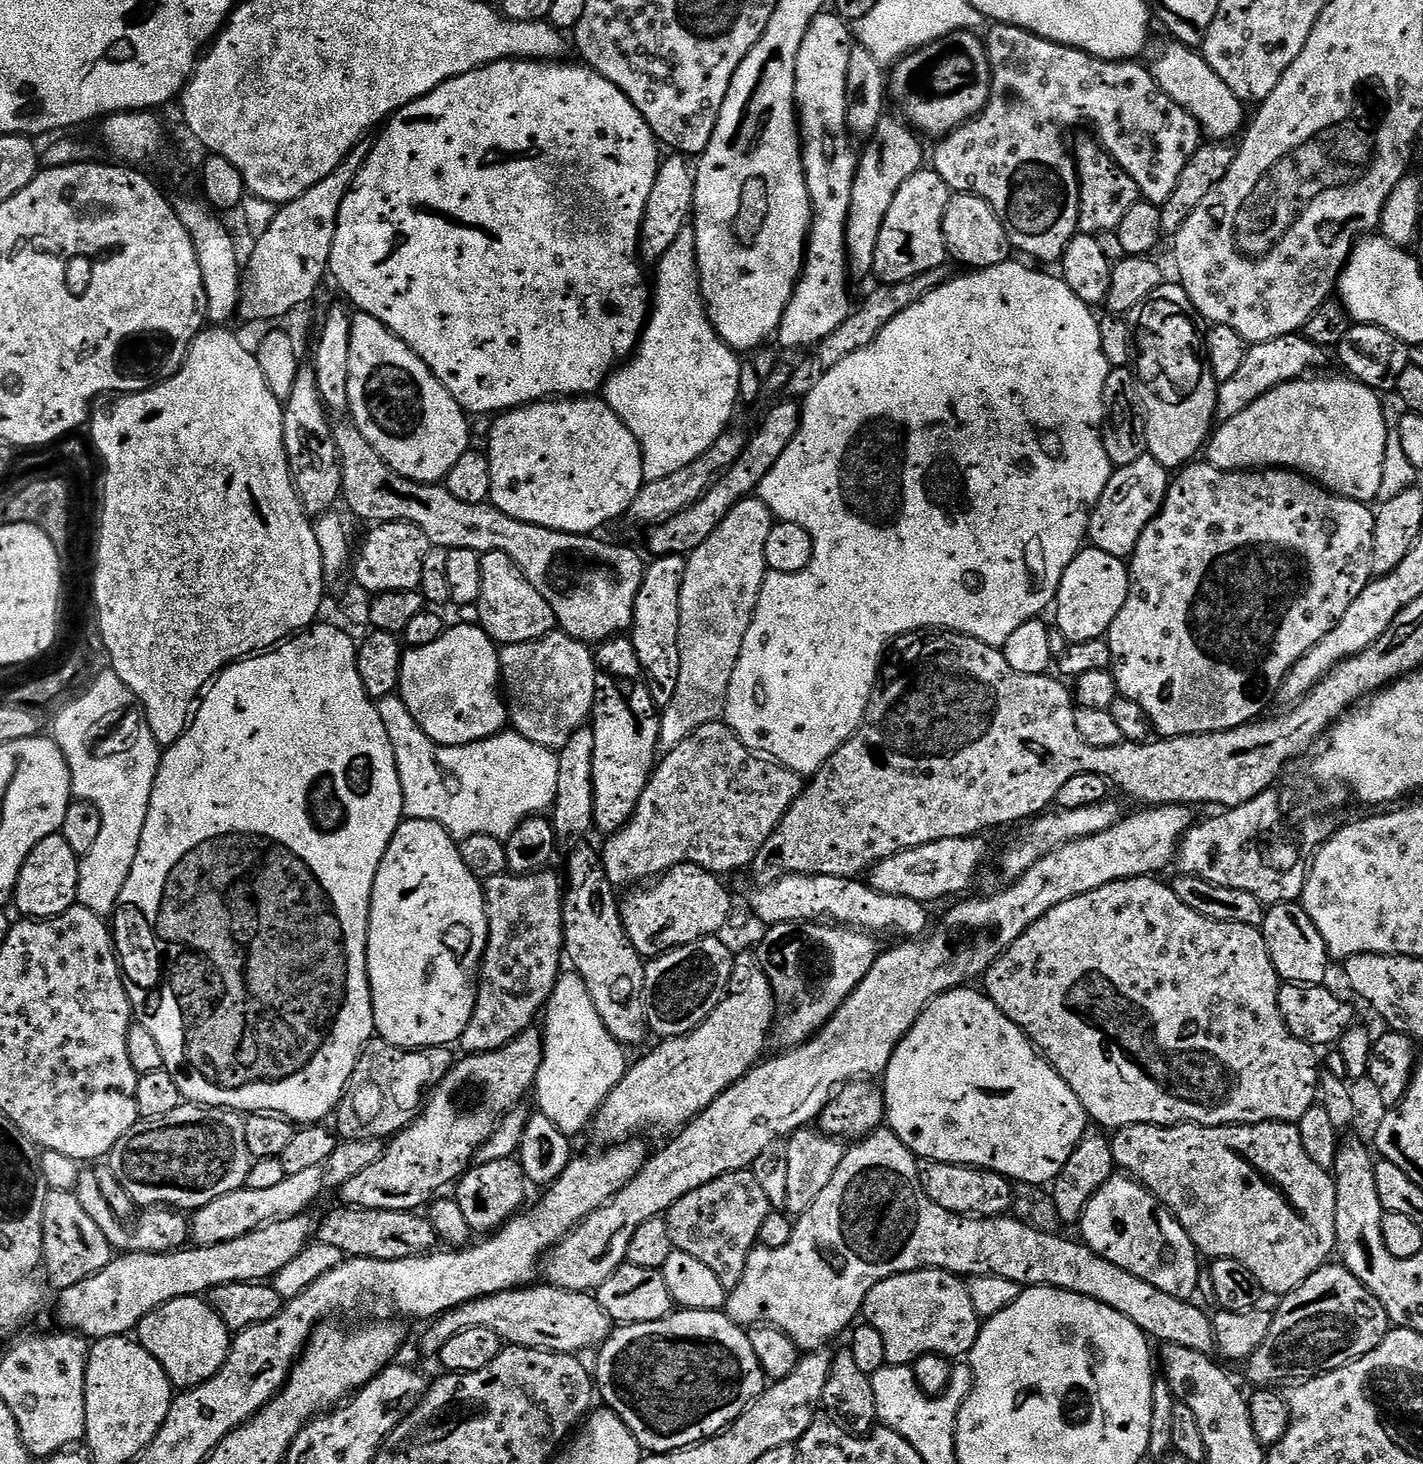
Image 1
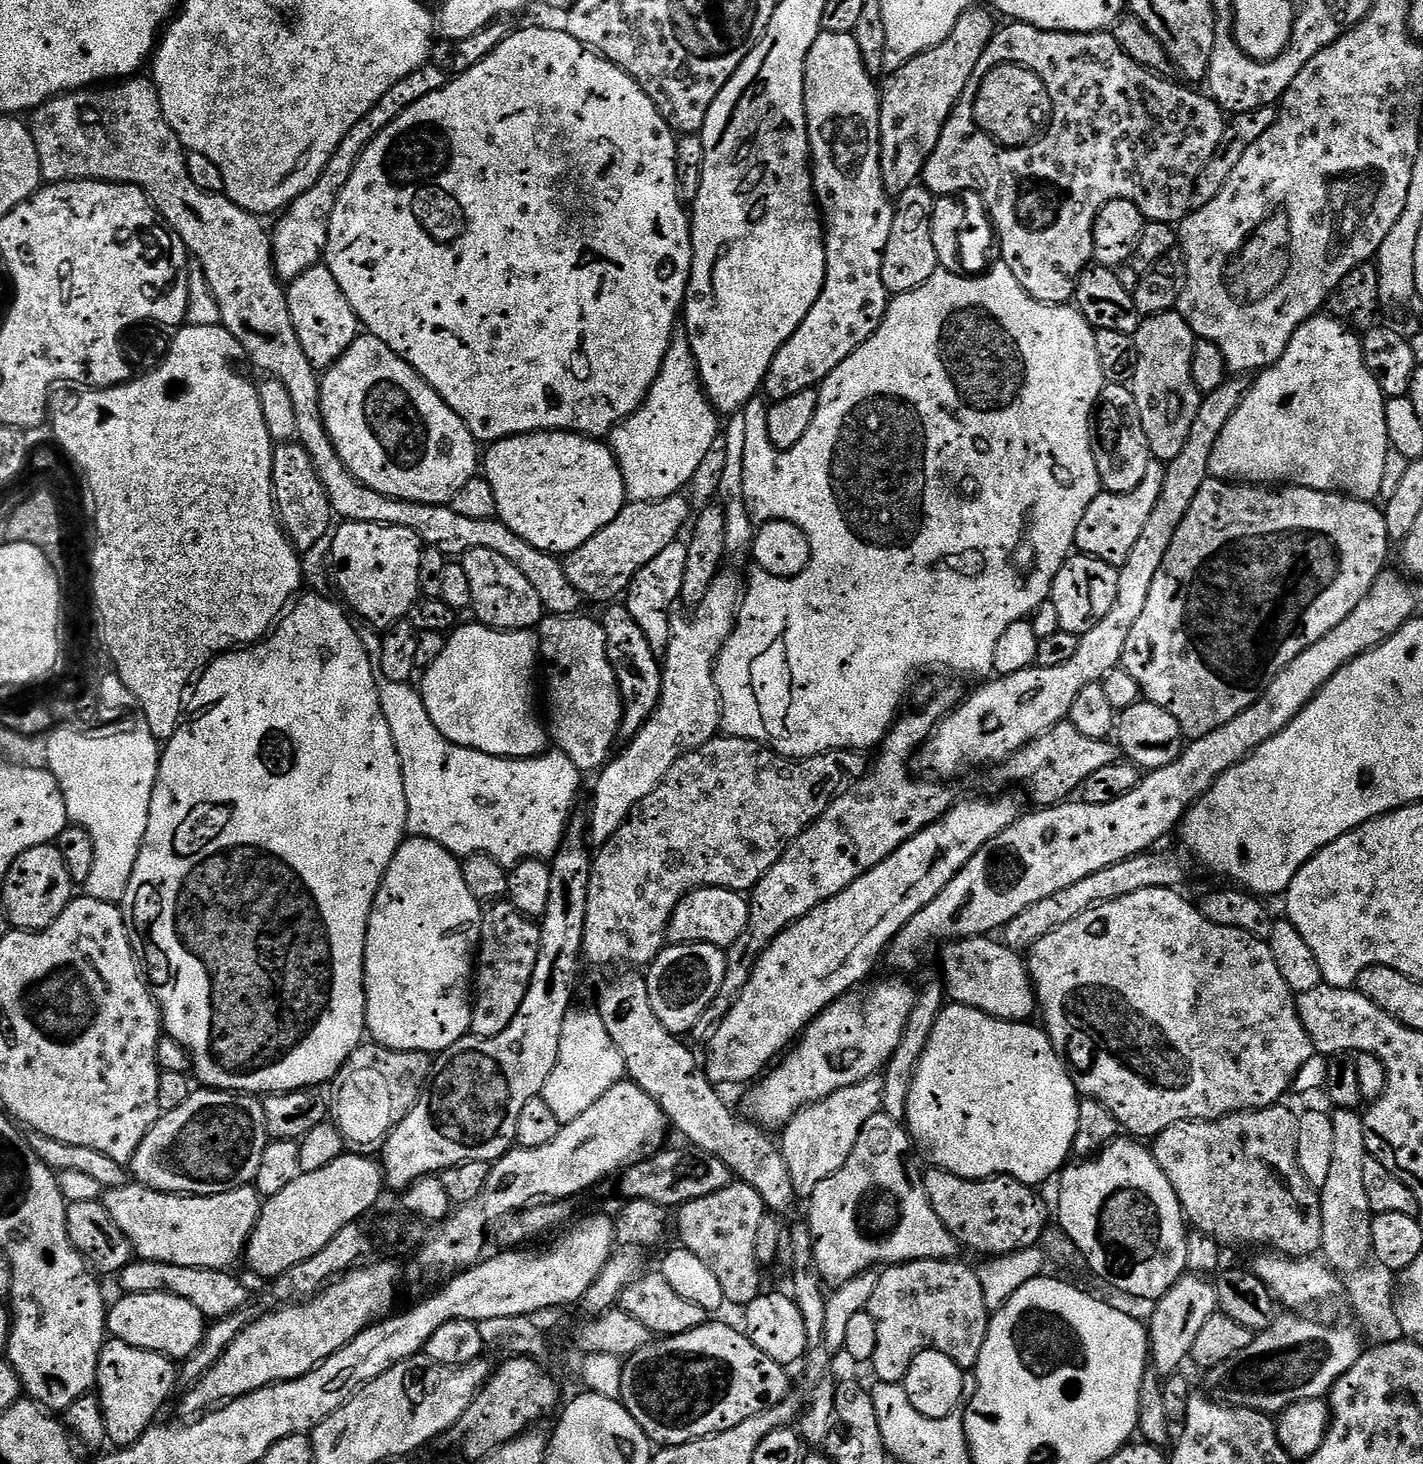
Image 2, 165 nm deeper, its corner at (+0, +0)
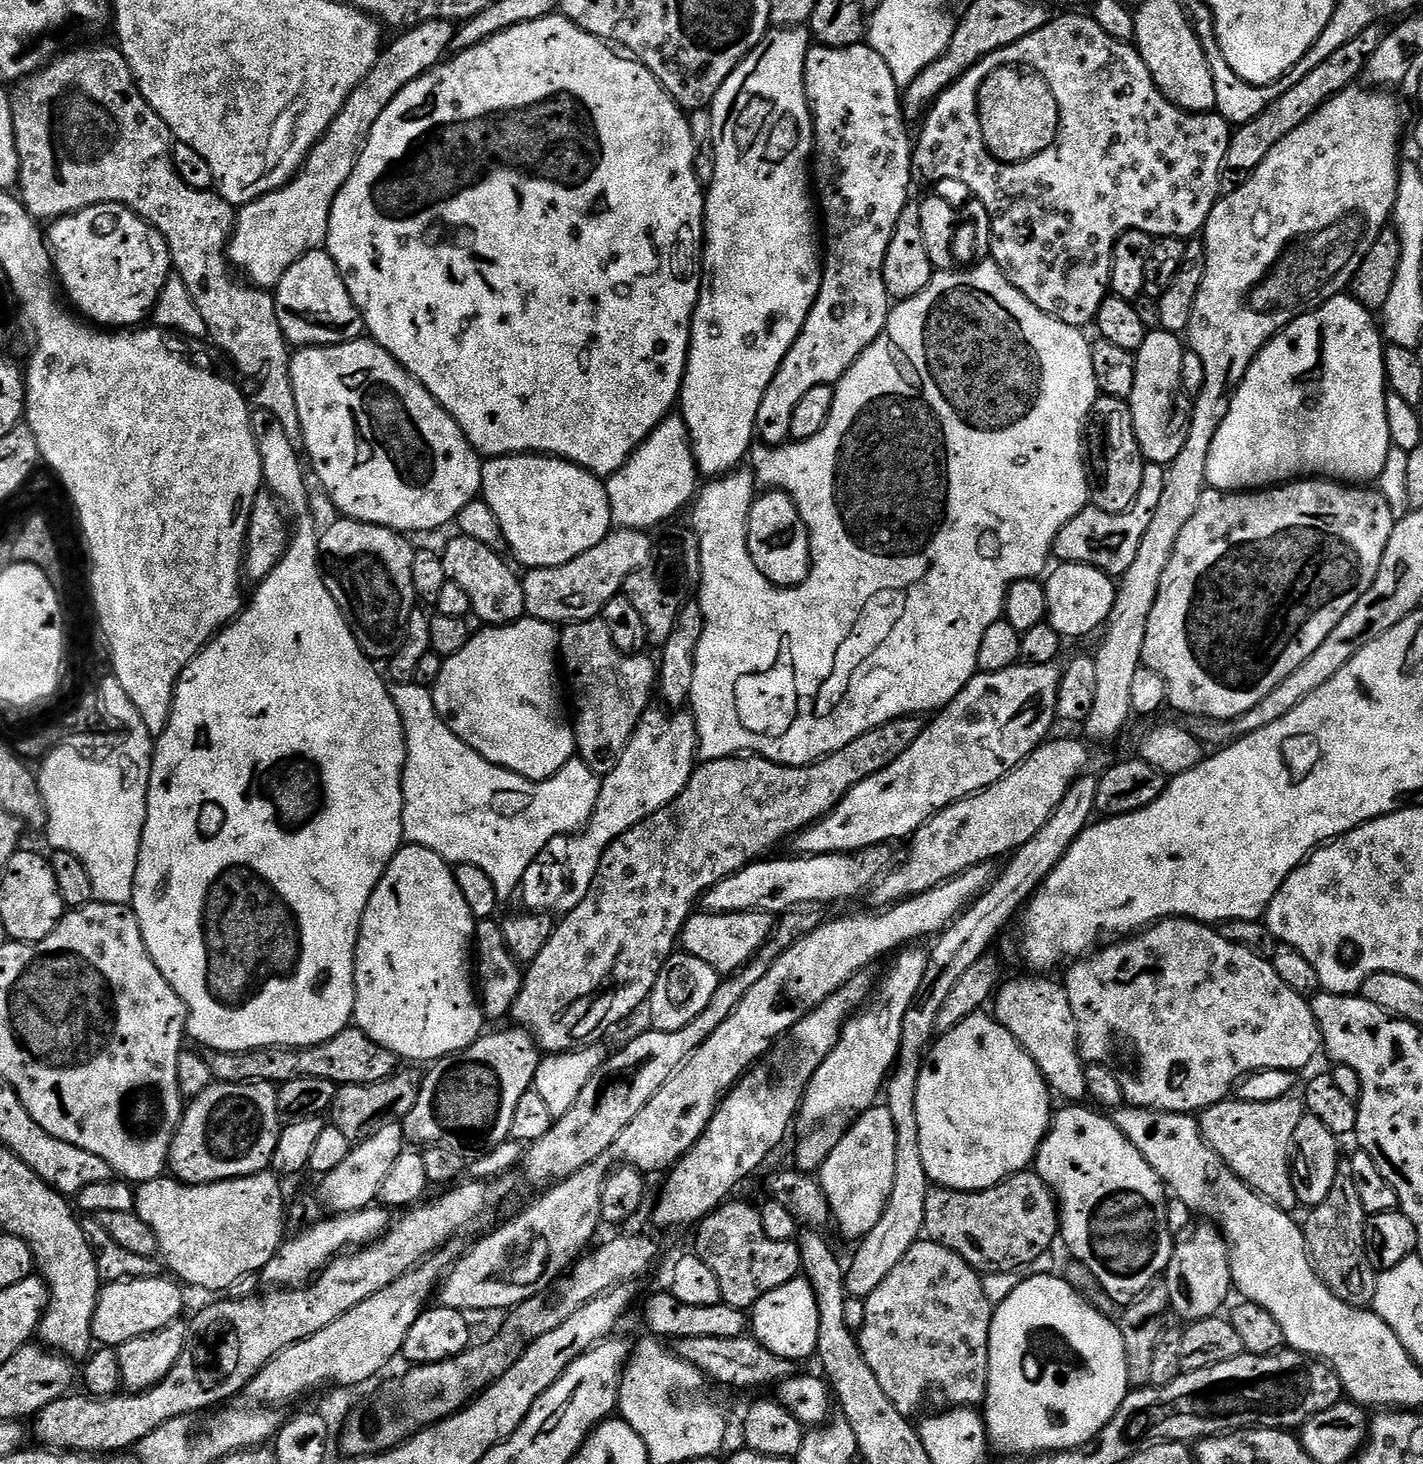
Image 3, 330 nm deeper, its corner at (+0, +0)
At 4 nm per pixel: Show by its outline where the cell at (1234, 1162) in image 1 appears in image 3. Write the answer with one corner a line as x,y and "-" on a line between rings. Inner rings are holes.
1295,1095
1283,1096
1274,1102
1246,1102
1229,1098
1221,1104
1215,1104
1199,1113
1200,1129
1206,1138
1206,1142
1226,1162
1226,1166
1242,1182
1246,1182
1259,1196
1265,1196
1271,1204
1277,1204
1279,1208
1292,1210
1297,1207
1298,1201
1292,1185
1292,1165
1290,1153
1292,1152
1292,1139
1298,1122
1306,1114
1303,1099

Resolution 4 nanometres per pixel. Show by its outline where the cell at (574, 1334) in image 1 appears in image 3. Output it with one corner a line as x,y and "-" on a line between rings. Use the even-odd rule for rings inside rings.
751,1334
734,1338
682,1338
675,1341
674,1353
682,1362
696,1367
709,1381
717,1380
732,1388
764,1388
767,1384
776,1386
798,1372
793,1361
770,1354
770,1350
766,1350
766,1346

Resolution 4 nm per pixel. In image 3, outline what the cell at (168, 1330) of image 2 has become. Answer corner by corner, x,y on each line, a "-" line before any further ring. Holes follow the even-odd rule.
159,1275
137,1280
119,1280
113,1284
105,1283
101,1287
92,1319
93,1341
97,1345
116,1350
121,1344
130,1342
130,1338
154,1334
181,1319
185,1315
185,1289
175,1279
164,1279
163,1275

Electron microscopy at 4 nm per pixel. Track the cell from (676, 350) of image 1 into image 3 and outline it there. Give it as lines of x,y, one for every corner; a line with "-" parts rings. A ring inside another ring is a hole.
670,414
632,451
632,457
613,476
607,477
613,525
652,530
655,524
670,519
679,508
689,507
698,492
696,480
698,469
684,417

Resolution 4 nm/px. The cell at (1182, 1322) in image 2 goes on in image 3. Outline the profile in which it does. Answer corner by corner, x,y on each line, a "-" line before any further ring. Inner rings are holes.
1200,1222
1187,1234
1179,1237
1175,1241
1172,1257
1168,1269
1164,1271
1162,1282
1168,1291
1171,1311
1175,1315
1177,1312
1184,1322
1217,1315
1228,1292
1233,1291
1228,1244
1224,1241
1220,1229
1211,1222

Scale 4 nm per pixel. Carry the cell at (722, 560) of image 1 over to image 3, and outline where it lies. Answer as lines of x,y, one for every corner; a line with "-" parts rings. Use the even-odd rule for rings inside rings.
649,710
640,719
640,725
634,730
626,750
620,756
618,766
614,766
614,770
610,770
607,776
601,779
600,793
598,802
594,806
594,814
588,819
583,829
575,834
550,838
550,842
546,842
546,846
538,854
538,858
534,858
534,862
530,862
530,866
526,866
526,874
520,883
522,891
519,893
518,900
524,903
521,905
527,911
563,914
574,910
574,906
578,906
578,902
582,902
582,898
586,898
586,894
590,890
590,882
594,882
594,874
598,874
598,866
604,851
618,837
626,834
626,830
638,826
644,820
649,820
656,812
664,811
682,794
692,773
698,767
696,719
688,710
663,711

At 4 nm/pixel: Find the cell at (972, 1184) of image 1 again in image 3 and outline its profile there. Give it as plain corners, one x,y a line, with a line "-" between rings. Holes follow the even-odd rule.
1025,1170
1020,1172
1016,1176
1010,1177
1010,1179
1004,1181
1003,1184
996,1184
992,1188
987,1188
986,1190
982,1190
981,1192
959,1192
958,1190
954,1190
953,1188
942,1188
939,1186
932,1186
929,1187
928,1193
926,1194
926,1222
924,1223
924,1230
923,1235
927,1237
927,1239
934,1241
936,1244
941,1244
942,1246
946,1246
946,1250
954,1250
954,1254
958,1254
959,1256
964,1259
967,1264
971,1264
973,1268
976,1269
977,1272
981,1274
987,1274
990,1272
1015,1272
1017,1270
1023,1269
1025,1266
1027,1266
1030,1262
1034,1262
1034,1258
1038,1258
1038,1254
1042,1254
1043,1252
1049,1251
1053,1246
1052,1243
1057,1243
1058,1240
1058,1233
1060,1230
1060,1214
1058,1211
1058,1205
1056,1202
1055,1195
1051,1188
1048,1187
1048,1184
1046,1182
1042,1182
1042,1178
1040,1176
1037,1176
1035,1171
1032,1170

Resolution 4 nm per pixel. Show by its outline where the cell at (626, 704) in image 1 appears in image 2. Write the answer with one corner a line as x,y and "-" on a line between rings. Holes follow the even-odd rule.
612,602
607,605
608,613
602,616
604,633
606,634
606,650
610,658
610,666
614,666
614,674
620,683
620,693
624,703
624,713
620,723
620,735
631,738
642,730
642,726
654,714
660,701
660,677
662,664
658,654
650,650
650,642
646,642
646,634
634,622
627,603

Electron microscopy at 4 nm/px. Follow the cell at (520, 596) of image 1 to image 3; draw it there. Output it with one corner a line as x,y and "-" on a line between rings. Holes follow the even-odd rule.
459,534
453,536
453,540
442,551
446,578
466,590
466,595
470,597
471,615
477,616
481,620
479,623
484,626
512,624
525,619
524,581
518,572
516,576
517,569
507,559
504,561
497,549
474,542
474,538

